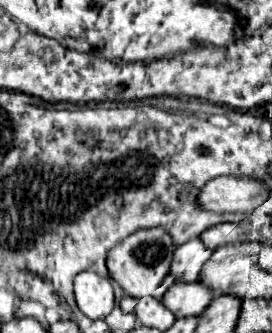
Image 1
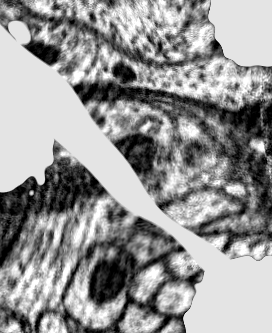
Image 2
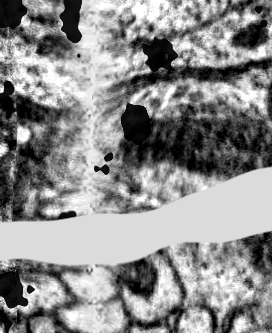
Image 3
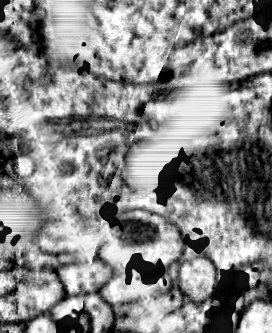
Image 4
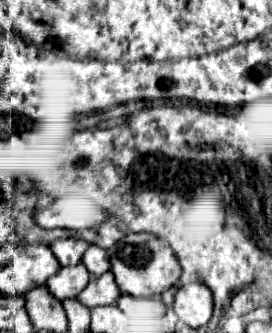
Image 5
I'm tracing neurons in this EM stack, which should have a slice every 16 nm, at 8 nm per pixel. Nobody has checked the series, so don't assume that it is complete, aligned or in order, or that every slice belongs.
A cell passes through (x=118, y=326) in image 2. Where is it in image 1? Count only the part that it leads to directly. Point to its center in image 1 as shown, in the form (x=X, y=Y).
(x=148, y=312)

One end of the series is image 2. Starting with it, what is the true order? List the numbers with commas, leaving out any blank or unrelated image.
2, 3, 5, 4, 1

